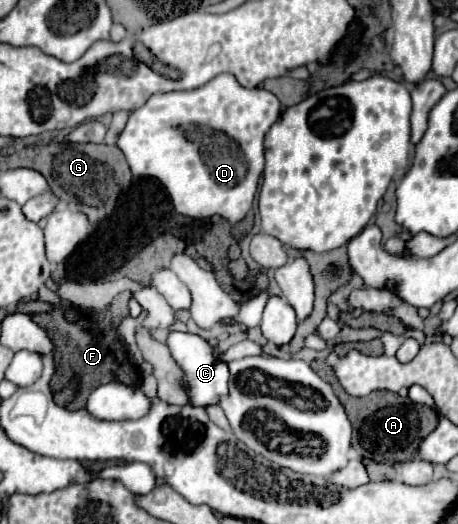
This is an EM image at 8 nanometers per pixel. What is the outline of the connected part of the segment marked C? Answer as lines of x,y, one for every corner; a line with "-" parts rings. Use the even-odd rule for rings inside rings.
169,330
169,334
167,334
167,348
169,348
173,360
183,370
183,382
185,382
183,388
185,388
185,392
189,396
189,404
191,406
207,408
207,406
219,404
219,400
229,394
229,388
227,388
229,368
227,368
227,362
221,358
217,346
213,346
211,342
207,342
199,334

